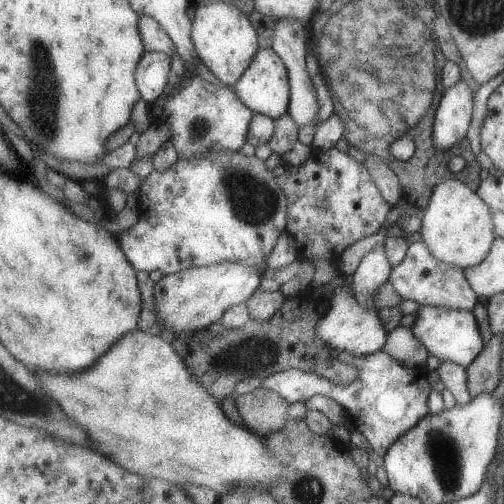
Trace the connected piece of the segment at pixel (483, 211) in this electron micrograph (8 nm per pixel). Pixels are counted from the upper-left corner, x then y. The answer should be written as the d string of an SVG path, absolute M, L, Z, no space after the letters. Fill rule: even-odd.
M452 178L444 179L433 189L419 231L421 241L436 260L463 269L480 264L496 238L488 204L469 185Z

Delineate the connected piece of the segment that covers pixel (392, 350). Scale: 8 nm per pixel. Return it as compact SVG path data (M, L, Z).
M397 326L387 333L383 346L394 360L407 367L424 369L426 359L431 355L429 350L417 339L411 327Z

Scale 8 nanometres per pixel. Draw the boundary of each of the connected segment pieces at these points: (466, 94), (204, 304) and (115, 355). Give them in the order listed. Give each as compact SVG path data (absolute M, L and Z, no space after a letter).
M462 80L445 90L433 124L433 145L436 149L447 151L467 136L473 101L472 89Z
M224 261L164 275L153 290L156 318L174 336L195 333L220 322L231 306L245 303L260 286L263 272L244 263Z
M138 328L112 344L90 368L82 372L36 374L40 384L50 392L49 395L64 406L68 416L84 427L85 434L88 430L89 442L96 451L144 479L160 478L181 486L186 483L202 485L215 490L218 498L238 485L270 491L272 484L276 486L282 483L284 466L279 459L280 454L268 452L264 438L249 427L234 424L224 414L218 401L208 394L205 386L188 372L172 343L161 336L148 334Z

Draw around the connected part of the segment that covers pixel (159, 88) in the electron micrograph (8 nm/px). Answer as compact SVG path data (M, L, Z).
M146 51L140 59L136 82L142 98L152 104L166 90L171 56L158 51Z

